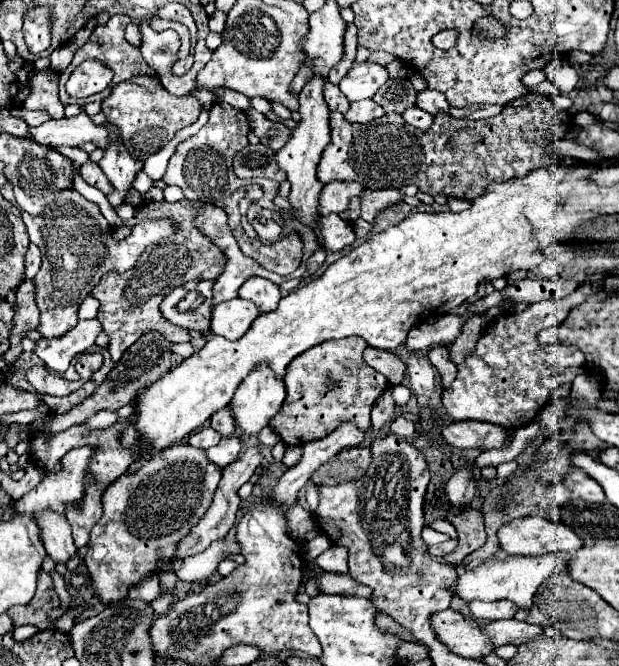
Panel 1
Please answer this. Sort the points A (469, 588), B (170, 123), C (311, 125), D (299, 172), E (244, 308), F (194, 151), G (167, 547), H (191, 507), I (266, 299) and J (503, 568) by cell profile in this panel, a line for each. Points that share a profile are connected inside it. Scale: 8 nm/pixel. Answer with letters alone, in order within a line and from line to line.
A J
B
C D
E
F
G H
I

